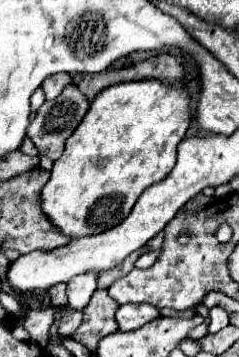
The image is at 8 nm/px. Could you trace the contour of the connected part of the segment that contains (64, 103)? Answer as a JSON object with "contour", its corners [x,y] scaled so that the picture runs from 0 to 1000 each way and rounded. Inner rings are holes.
{"contour":[[[293,232],[285,244],[268,244],[268,255],[218,277],[218,283],[184,283],[184,294],[159,305],[151,328],[134,333],[134,345],[117,350],[117,384],[134,389],[134,401],[159,412],[159,423],[176,434],[192,434],[201,445],[234,451],[259,434],[268,417],[268,395],[301,378],[301,367],[335,350],[335,339],[351,333],[360,311],[377,300],[377,283],[335,261],[335,249],[318,244],[318,232]]]}

